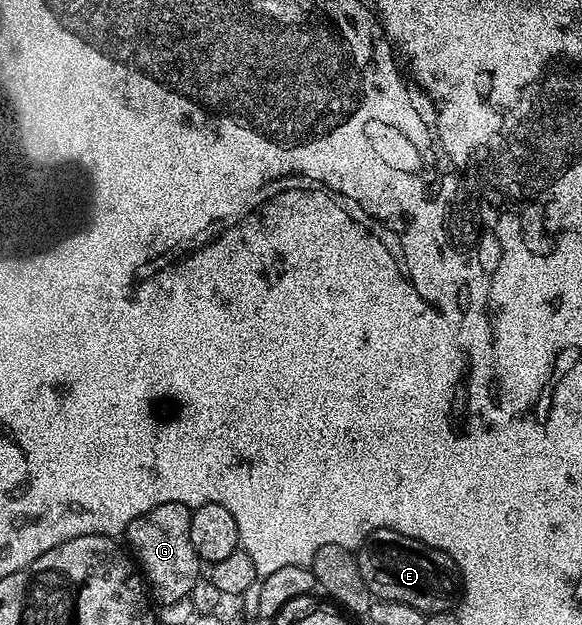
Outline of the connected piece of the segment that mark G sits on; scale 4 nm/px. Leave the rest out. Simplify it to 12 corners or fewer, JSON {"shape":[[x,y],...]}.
{"shape":[[162,504],[133,518],[130,551],[163,604],[201,579],[192,509]]}

